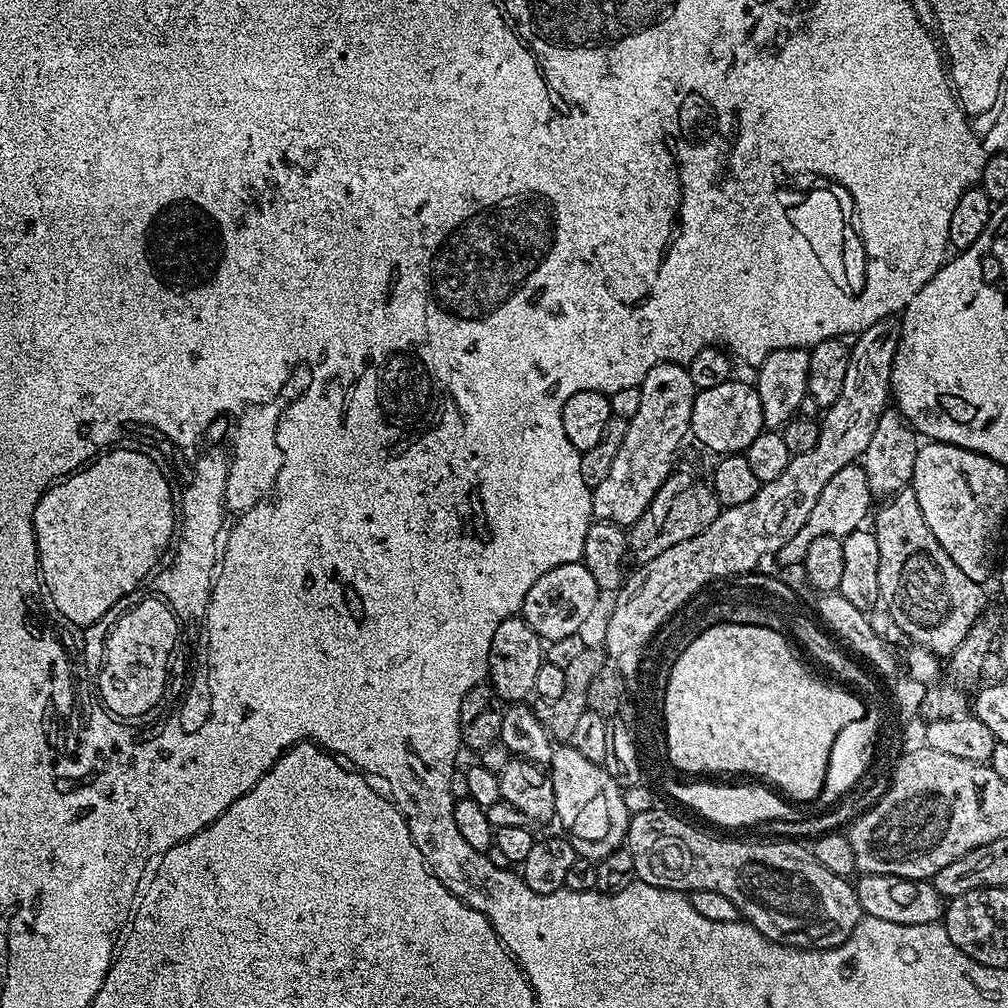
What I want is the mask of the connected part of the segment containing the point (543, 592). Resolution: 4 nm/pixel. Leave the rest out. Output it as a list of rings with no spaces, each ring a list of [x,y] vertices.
[[[583,562],[554,566],[554,570],[546,570],[546,574],[542,574],[526,590],[522,618],[535,630],[541,641],[564,640],[574,635],[591,618],[600,595],[602,592],[596,576]]]

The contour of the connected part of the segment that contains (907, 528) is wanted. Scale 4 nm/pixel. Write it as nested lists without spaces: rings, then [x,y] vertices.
[[[912,487],[901,489],[881,504],[874,512],[880,600],[911,643],[930,649],[937,658],[947,658],[966,638],[974,621],[981,619],[985,589],[966,578],[954,566],[954,558],[942,550],[938,538],[926,526],[926,518],[922,518],[922,506],[918,506]]]

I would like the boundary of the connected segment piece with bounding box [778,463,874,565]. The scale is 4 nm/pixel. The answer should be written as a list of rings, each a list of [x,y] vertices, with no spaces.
[[[859,463],[847,464],[842,470],[838,470],[838,474],[834,474],[834,478],[830,478],[830,482],[826,482],[826,486],[822,486],[822,494],[818,494],[818,502],[814,502],[810,518],[806,518],[806,522],[802,522],[802,530],[798,530],[798,534],[794,534],[794,538],[790,538],[790,542],[786,542],[786,546],[780,548],[778,560],[784,564],[799,565],[806,554],[806,546],[810,546],[814,538],[822,536],[843,538],[846,534],[850,534],[865,523],[864,519],[867,516],[869,519],[873,504],[874,498],[866,486],[864,469]]]

